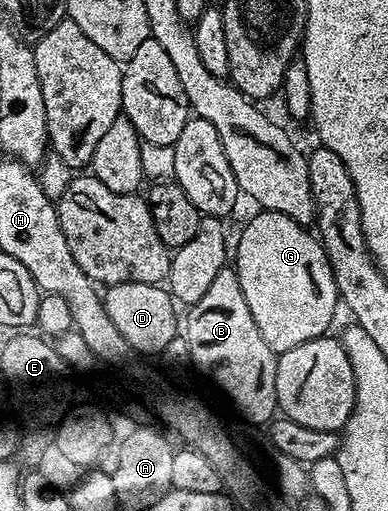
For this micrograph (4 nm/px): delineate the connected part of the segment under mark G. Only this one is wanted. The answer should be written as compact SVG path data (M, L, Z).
M260 209L255 213L259 214L239 234L233 265L257 328L276 352L324 337L341 299L323 243L308 227L281 212Z

